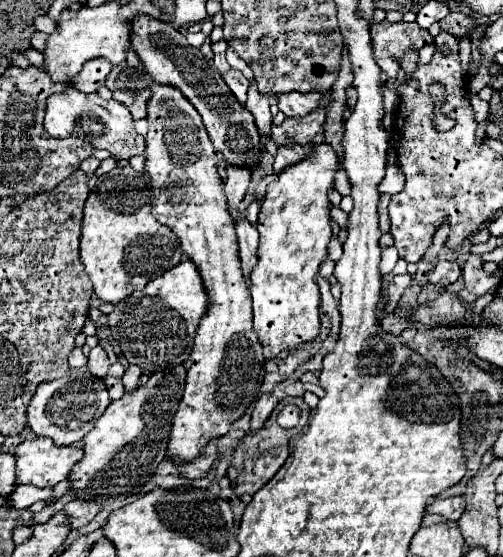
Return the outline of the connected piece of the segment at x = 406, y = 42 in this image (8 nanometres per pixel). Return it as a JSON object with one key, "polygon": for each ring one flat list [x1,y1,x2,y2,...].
{"polygon":[[372,23,372,49,376,63,386,77,396,79,400,73,400,59,408,51,420,51,432,43,432,35,416,23]]}

